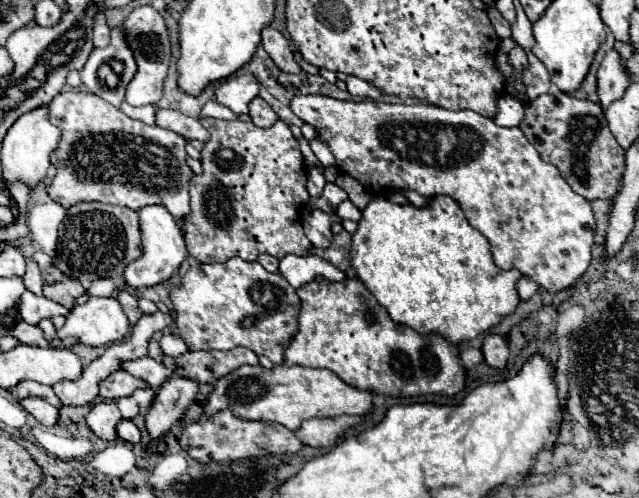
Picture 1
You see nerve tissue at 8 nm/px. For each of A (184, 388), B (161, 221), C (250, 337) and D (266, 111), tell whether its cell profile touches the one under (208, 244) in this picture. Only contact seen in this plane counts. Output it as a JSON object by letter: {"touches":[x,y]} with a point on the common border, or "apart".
{"A":"apart","B":{"touches":[185,241]},"C":{"touches":[227,259]},"D":{"touches":[264,127]}}

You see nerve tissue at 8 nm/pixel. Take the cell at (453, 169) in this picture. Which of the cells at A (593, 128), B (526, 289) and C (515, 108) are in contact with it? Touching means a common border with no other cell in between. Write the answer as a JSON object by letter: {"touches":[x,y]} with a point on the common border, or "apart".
{"A":{"touches":[553,164]},"B":{"touches":[532,279]},"C":{"touches":[503,126]}}

